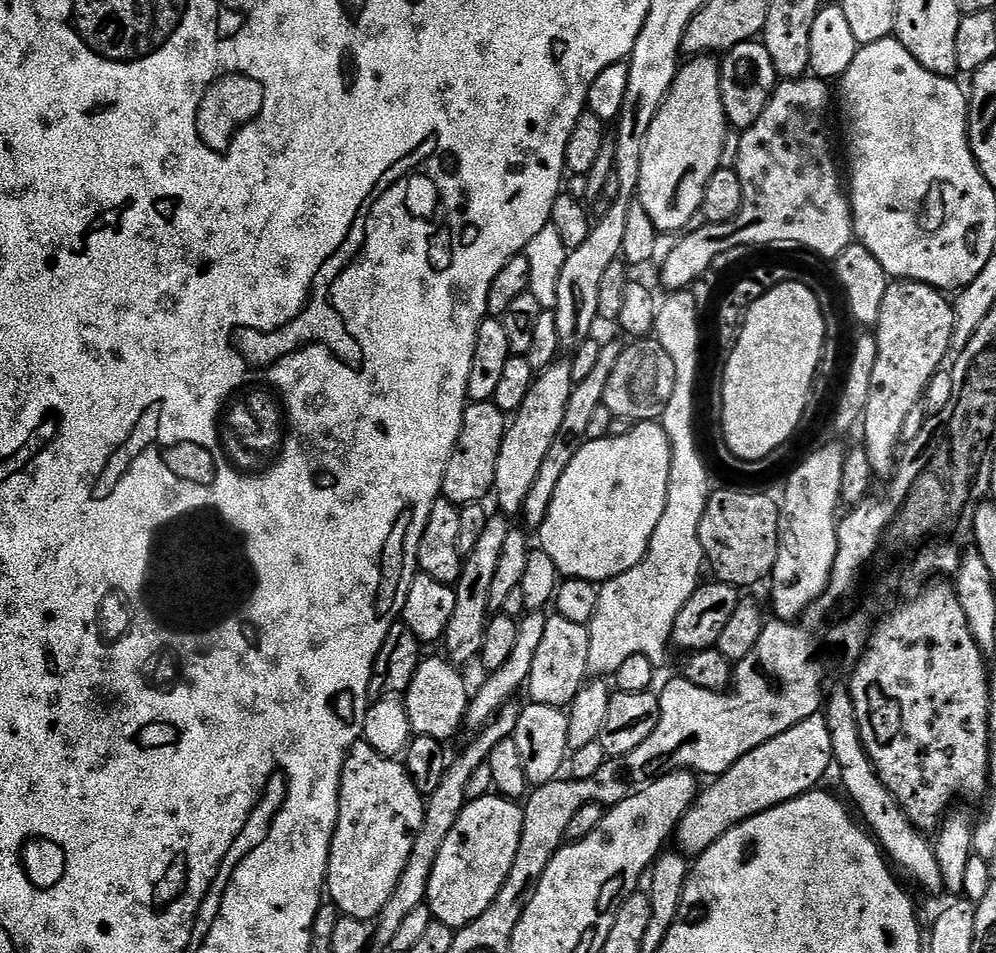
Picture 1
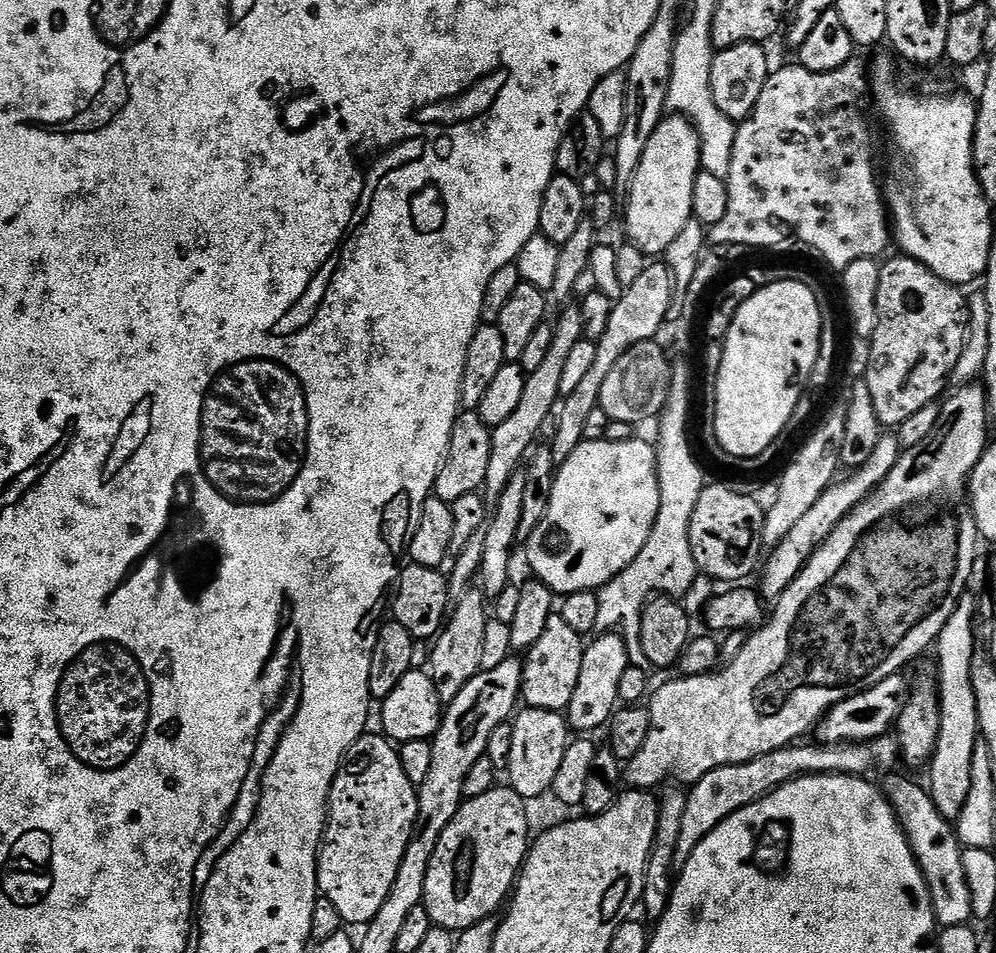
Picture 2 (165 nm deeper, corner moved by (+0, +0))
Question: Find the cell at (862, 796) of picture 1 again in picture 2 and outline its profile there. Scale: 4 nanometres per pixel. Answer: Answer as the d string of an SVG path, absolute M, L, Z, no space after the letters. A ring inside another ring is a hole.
M888 774L882 783L882 791L888 798L888 805L894 810L900 828L910 842L910 850L924 875L926 886L930 890L932 905L936 911L936 923L940 928L949 928L959 924L968 924L974 916L974 903L970 882L966 878L962 856L965 847L960 842L953 821L942 816L934 804L929 789L911 780L908 776Z

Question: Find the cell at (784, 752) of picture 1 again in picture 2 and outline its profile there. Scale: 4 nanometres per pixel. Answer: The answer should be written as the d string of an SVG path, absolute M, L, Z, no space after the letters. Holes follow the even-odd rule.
M904 674L891 676L878 682L878 686L870 690L859 692L832 705L830 711L821 718L814 729L815 739L821 744L863 744L877 740L879 736L889 735L910 695L906 677Z

